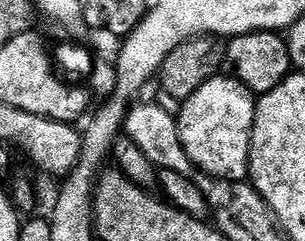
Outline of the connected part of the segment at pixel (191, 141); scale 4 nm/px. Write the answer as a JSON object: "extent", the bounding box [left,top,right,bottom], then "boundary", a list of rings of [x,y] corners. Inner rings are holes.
{"extent":[179,74,257,180],"boundary":[[[217,74],[206,82],[206,86],[202,86],[202,90],[198,90],[191,98],[179,105],[180,145],[183,146],[189,160],[203,175],[215,176],[218,180],[244,180],[249,175],[248,155],[252,145],[256,102],[257,97],[248,91],[245,84],[239,84],[231,75]]]}

